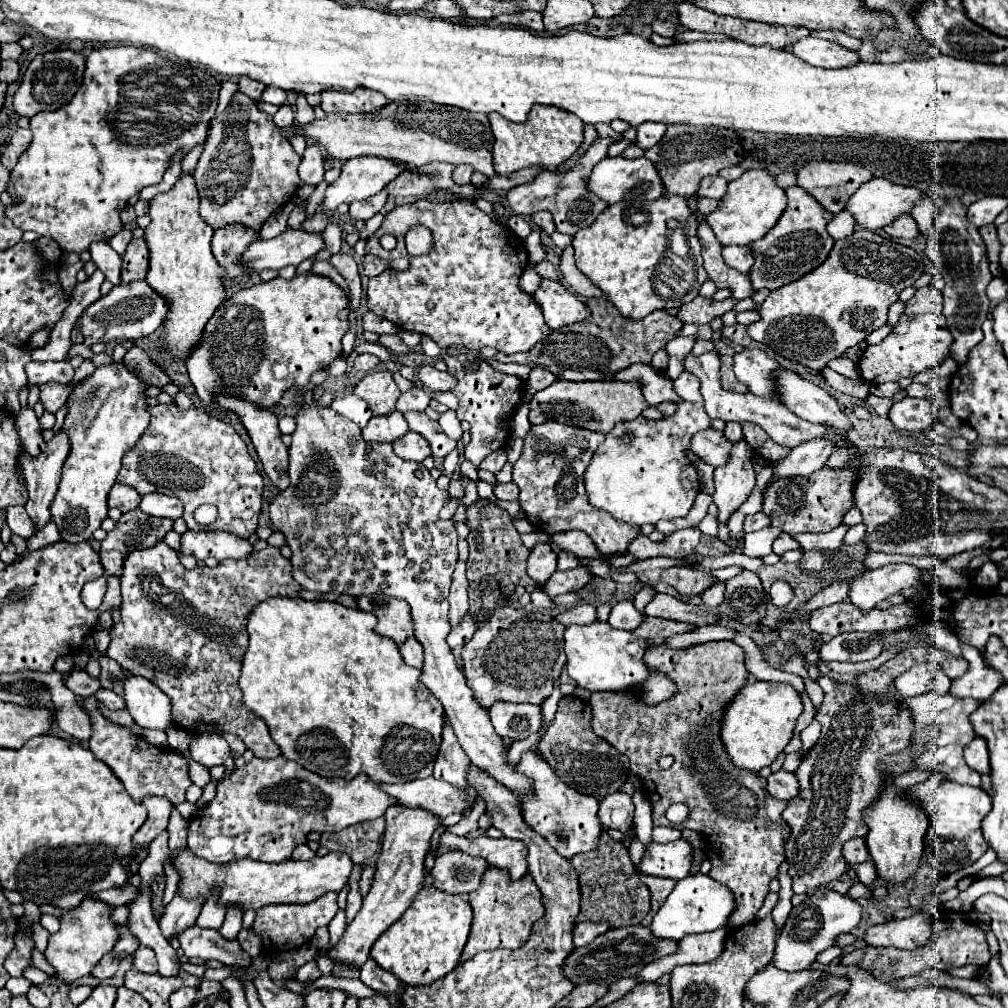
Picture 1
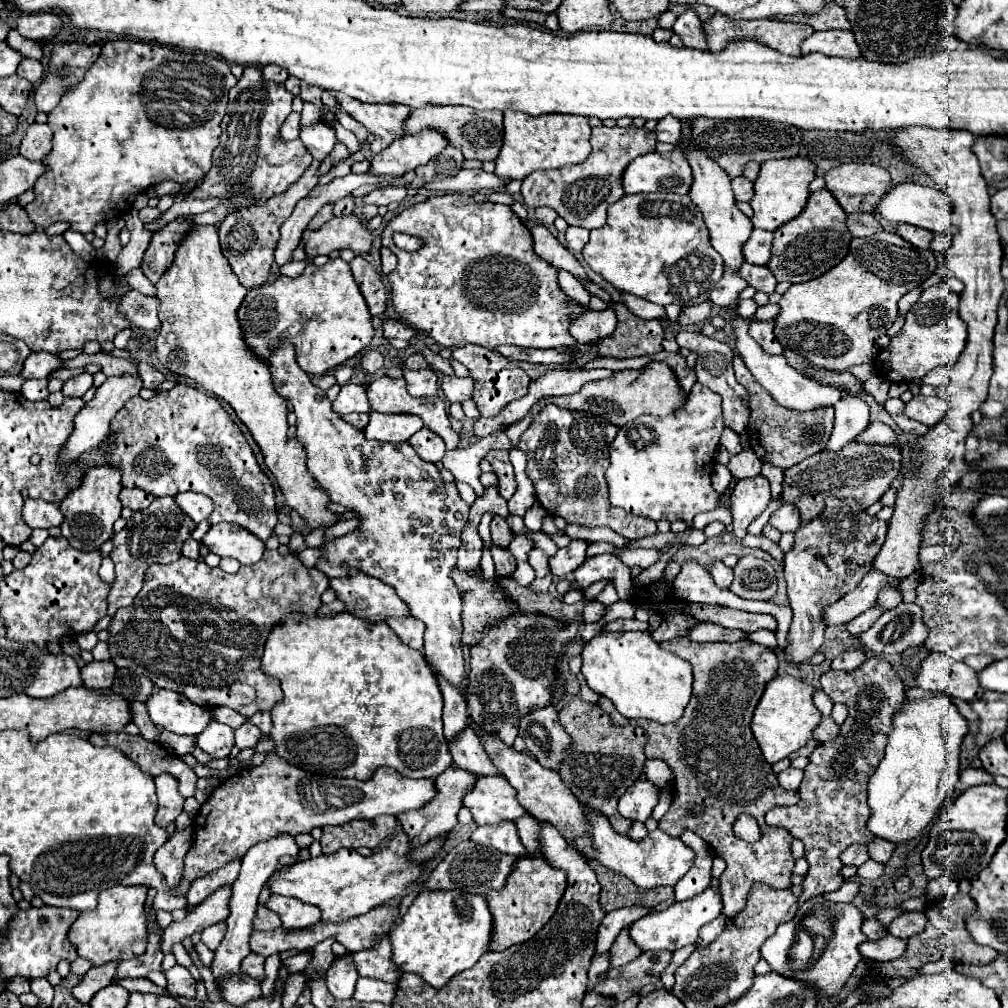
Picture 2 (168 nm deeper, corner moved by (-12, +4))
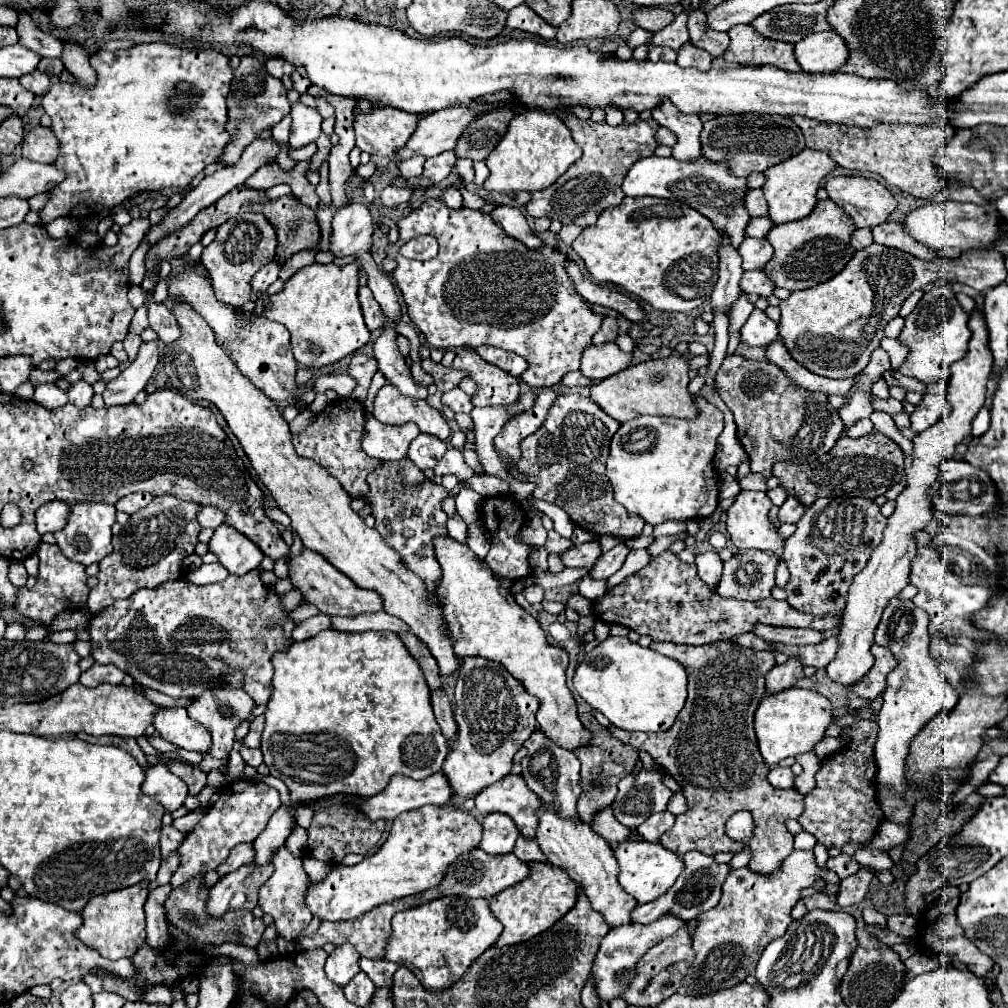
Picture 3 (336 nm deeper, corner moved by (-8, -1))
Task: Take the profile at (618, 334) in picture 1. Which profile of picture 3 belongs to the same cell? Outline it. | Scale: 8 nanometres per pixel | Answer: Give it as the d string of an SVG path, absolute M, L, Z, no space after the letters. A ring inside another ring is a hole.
M478 346L476 352L478 352L480 358L484 358L486 362L490 362L490 364L506 370L508 374L512 374L512 376L516 376L516 378L520 378L520 374L528 368L528 364L526 364L526 360L524 360L522 356L512 354L512 352L506 352L506 350L502 350L502 348Z

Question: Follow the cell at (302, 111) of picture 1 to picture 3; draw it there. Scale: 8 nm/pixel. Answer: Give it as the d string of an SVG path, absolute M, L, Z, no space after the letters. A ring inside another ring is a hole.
M302 250L302 252L294 254L294 256L284 264L284 270L280 270L278 278L280 278L280 280L288 280L296 270L300 270L300 268L312 264L312 262L314 262L314 256L316 256L316 250Z

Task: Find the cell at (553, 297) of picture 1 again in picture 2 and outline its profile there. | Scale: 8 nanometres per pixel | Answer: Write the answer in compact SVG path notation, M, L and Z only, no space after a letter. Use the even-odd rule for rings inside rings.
M580 305L584 313L570 321L570 335L578 343L594 343L606 335L610 335L616 327L616 315L608 307L604 311L594 311L588 305Z

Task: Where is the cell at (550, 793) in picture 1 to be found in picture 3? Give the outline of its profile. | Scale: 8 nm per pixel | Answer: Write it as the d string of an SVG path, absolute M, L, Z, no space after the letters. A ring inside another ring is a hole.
M626 840L614 848L614 856L618 858L618 864L620 864L620 874L618 874L620 886L624 888L624 892L634 896L640 904L652 902L658 896L666 894L668 888L676 882L676 878L684 870L684 862L674 852L664 848L660 842Z

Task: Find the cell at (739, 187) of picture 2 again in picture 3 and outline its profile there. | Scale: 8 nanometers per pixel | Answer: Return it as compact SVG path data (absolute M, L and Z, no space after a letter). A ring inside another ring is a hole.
M750 190L744 198L744 206L750 216L768 216L768 202L764 200L762 190Z

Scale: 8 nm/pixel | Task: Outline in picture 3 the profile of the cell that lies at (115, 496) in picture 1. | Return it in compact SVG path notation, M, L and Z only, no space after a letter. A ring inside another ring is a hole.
M138 492L138 494L130 494L130 496L124 496L124 498L120 498L118 502L116 502L116 510L122 510L122 512L126 512L126 514L134 514L134 512L138 512L140 508L144 508L144 506L148 506L150 502L152 502L152 494L142 494L142 492Z

